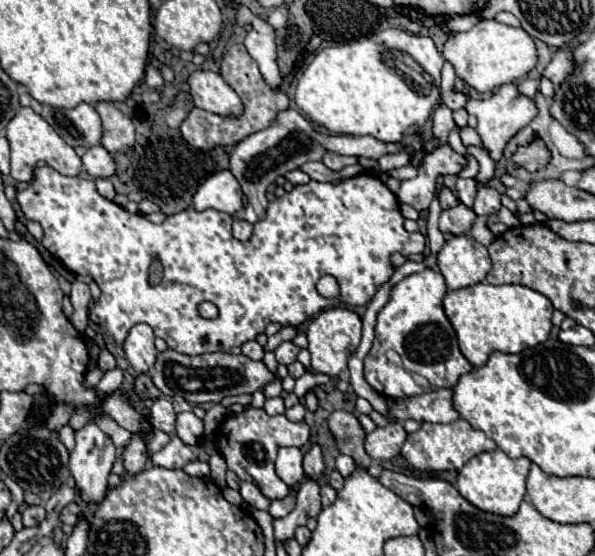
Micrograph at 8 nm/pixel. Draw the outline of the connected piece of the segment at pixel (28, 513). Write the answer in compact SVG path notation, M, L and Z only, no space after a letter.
M28 505L28 507L24 509L24 513L22 513L22 523L24 523L24 527L34 527L34 525L38 525L44 517L46 517L44 507L40 507L40 505Z

